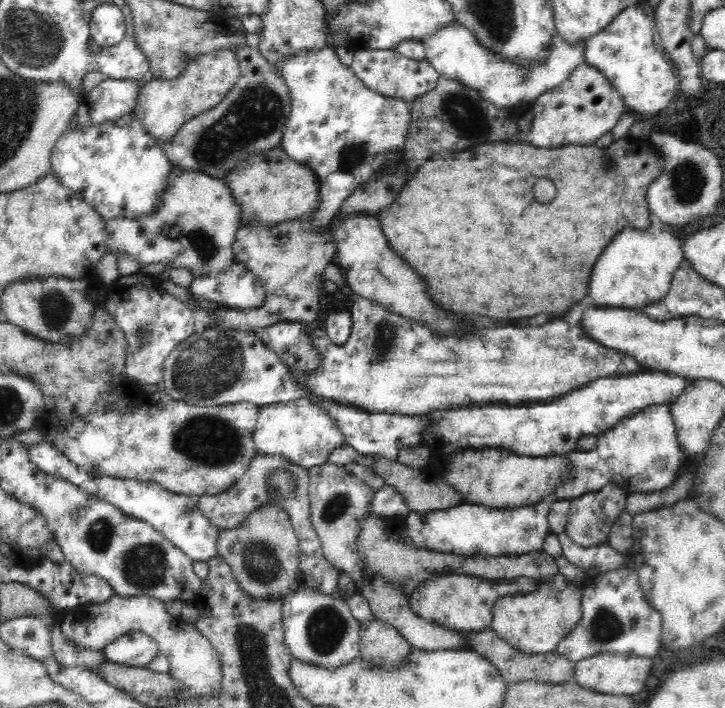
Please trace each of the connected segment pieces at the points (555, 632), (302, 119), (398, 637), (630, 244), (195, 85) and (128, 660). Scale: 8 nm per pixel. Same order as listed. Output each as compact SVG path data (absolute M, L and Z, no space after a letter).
M562 573L536 580L538 588L530 594L500 598L493 608L491 630L524 654L555 652L560 642L581 620L583 586L568 581Z
M328 44L320 50L302 51L282 57L281 74L288 87L291 104L291 114L281 141L282 149L293 161L302 163L316 175L320 184L319 205L302 219L311 228L324 228L340 210L342 202L360 184L374 180L384 170L392 170L399 154L405 152L404 146L412 122L411 108L401 98L370 90L352 73L350 67L338 60L336 48Z
M379 619L361 624L359 655L377 665L402 665L410 656L409 642L394 628Z
M668 227L661 229L658 234L647 232L646 229L626 228L622 230L620 234L614 236L614 240L602 250L600 258L596 260L596 266L590 276L588 296L592 298L594 306L639 310L643 306L662 300L669 291L672 274L684 260L681 249L680 240Z
M215 50L208 54L199 54L192 59L186 68L172 80L152 79L139 90L137 106L133 111L158 145L170 142L178 129L182 128L188 120L192 120L202 112L214 108L218 102L230 92L231 86L240 78L240 67L234 51Z
M140 631L119 636L103 651L105 660L126 667L144 668L158 654L156 641Z

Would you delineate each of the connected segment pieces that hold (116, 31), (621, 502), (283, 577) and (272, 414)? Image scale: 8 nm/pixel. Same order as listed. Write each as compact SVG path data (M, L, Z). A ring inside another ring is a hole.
M100 3L90 17L91 39L103 48L114 48L124 39L125 18L116 3Z
M608 483L598 492L586 493L578 499L570 500L567 525L564 530L566 536L570 537L579 547L590 548L607 545L611 526L625 510L628 495L622 488Z
M274 503L260 505L237 527L219 530L217 556L231 566L240 591L254 599L275 601L295 589L300 555L299 539L288 513Z
M305 398L261 407L254 425L252 442L258 454L280 455L306 469L328 463L332 450L346 444L343 434L325 409Z

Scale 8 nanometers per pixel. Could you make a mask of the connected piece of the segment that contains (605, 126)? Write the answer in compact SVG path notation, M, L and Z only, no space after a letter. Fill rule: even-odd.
M584 62L576 66L562 84L538 96L532 112L534 119L530 132L517 141L535 148L556 149L568 145L594 146L596 140L610 133L628 111L611 81L594 65Z

